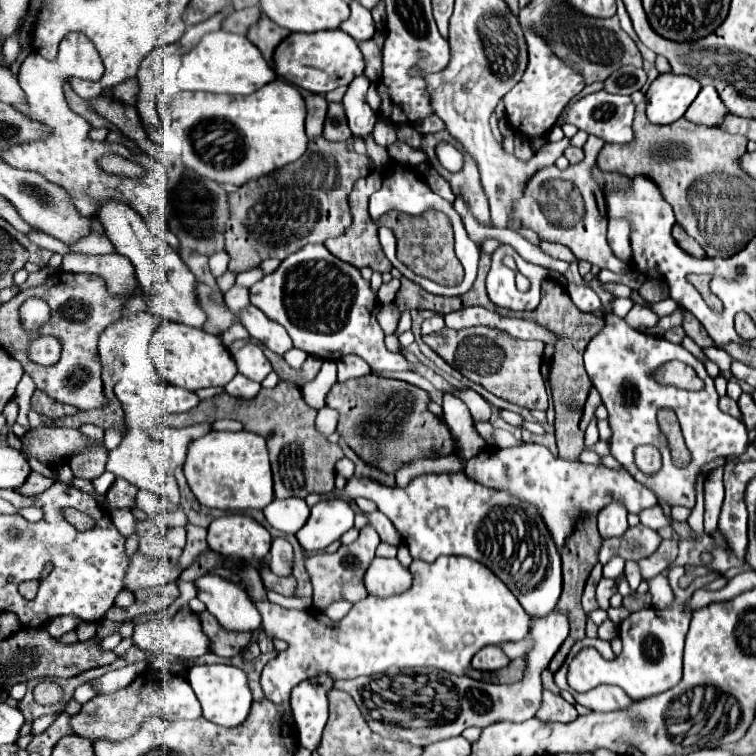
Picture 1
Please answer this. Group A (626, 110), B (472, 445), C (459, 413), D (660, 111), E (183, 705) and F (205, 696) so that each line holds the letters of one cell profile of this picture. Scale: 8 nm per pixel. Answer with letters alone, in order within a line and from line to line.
A
B C
D
E
F

